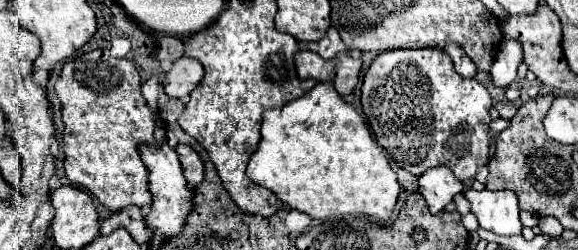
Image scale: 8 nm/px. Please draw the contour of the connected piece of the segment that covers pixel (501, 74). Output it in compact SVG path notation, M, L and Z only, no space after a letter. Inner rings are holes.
M505 38L497 50L493 66L489 70L493 86L507 88L517 76L517 66L523 62L523 50L517 40Z

